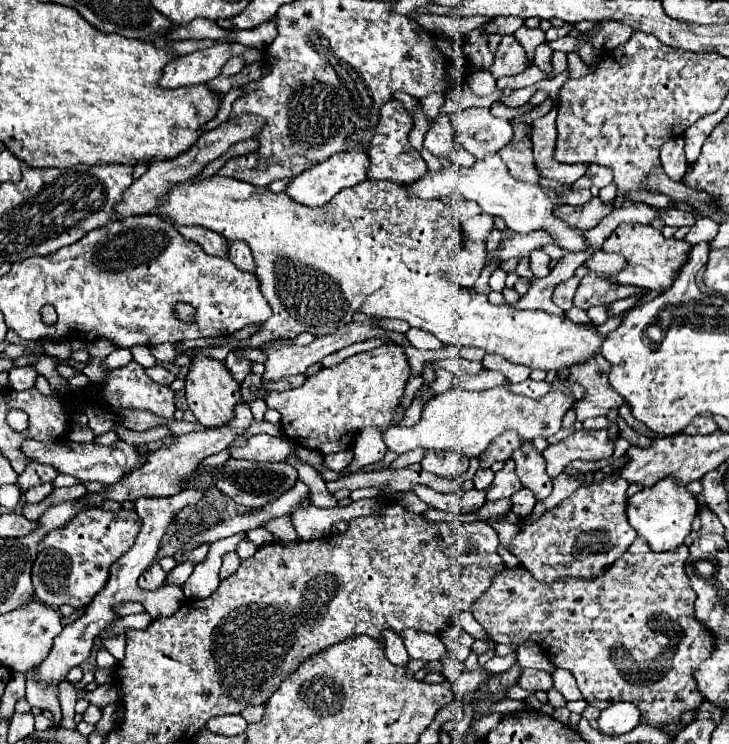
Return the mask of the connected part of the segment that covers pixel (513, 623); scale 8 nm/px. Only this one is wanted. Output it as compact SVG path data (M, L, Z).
M637 538L629 550L605 568L593 580L567 578L551 584L537 582L523 566L509 570L507 566L493 576L491 586L473 602L475 620L497 644L521 644L529 638L537 642L557 668L569 670L583 698L600 710L621 701L630 701L645 714L647 724L661 728L663 724L679 722L679 714L701 706L703 698L693 682L693 666L713 650L713 636L701 630L693 618L695 594L685 574L687 546L669 552L653 552L645 538Z

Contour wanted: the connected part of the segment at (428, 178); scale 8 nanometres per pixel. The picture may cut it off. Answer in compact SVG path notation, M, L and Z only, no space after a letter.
M489 154L483 160L475 160L473 166L461 168L457 172L449 170L449 168L443 168L437 174L435 172L427 172L425 178L409 184L407 190L409 190L409 194L419 196L419 198L447 198L453 192L461 192L467 200L477 202L483 208L483 212L487 212L489 216L503 218L507 228L517 232L517 234L529 234L529 232L535 232L535 230L543 230L543 232L547 232L551 236L553 244L563 248L565 252L583 252L583 250L589 252L591 256L585 260L583 266L589 272L593 272L593 274L611 278L611 276L619 274L627 266L627 260L621 254L613 254L613 252L603 252L603 250L591 248L587 244L585 232L581 232L577 228L571 228L569 224L565 224L563 220L553 216L555 202L543 192L543 188L537 186L537 184L521 182L515 176L511 176L499 154Z

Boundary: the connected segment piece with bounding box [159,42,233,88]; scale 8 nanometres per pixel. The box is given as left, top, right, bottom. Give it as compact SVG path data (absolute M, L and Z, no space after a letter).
M215 42L211 48L179 56L171 64L167 64L159 86L179 88L191 84L205 84L221 74L221 68L231 56L233 54L229 42Z

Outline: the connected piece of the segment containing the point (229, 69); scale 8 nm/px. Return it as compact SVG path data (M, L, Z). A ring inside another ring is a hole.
M233 56L233 58L227 62L227 66L225 66L225 70L223 70L223 76L233 76L233 74L241 72L243 66L245 66L243 56Z

